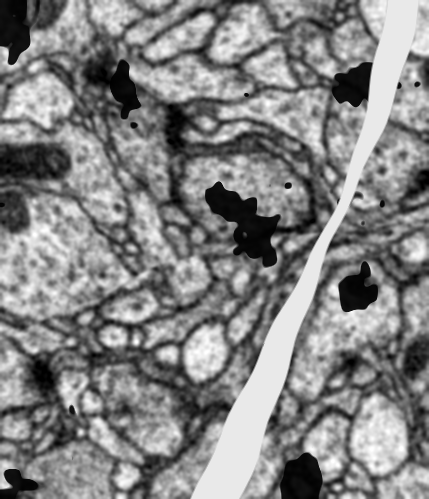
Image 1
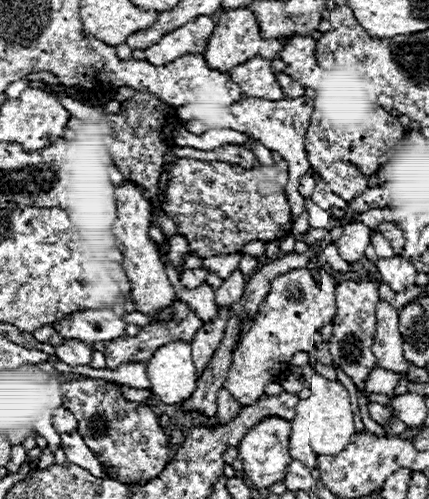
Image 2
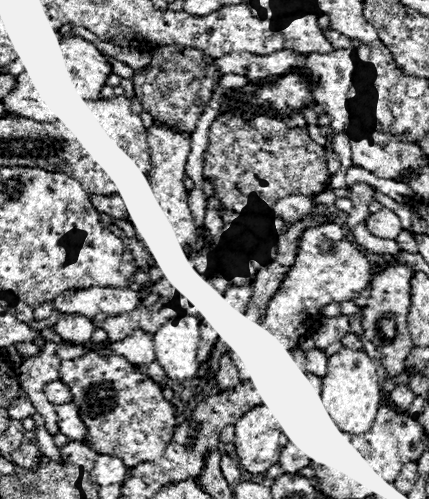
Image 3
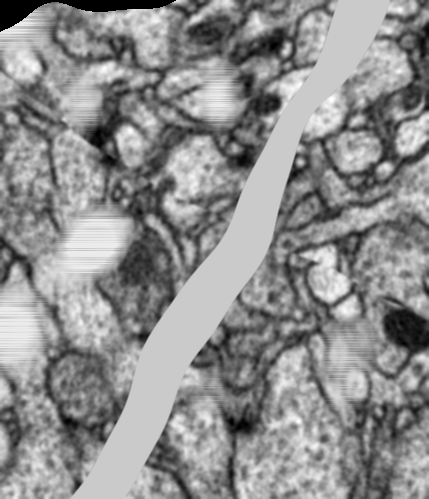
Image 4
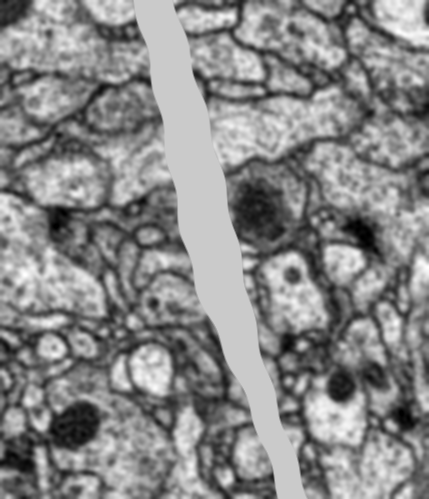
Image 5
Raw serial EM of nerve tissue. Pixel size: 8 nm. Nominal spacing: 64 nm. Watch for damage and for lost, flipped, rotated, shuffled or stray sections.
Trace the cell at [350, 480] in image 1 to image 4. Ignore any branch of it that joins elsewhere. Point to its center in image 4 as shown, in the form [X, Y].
[356, 120]

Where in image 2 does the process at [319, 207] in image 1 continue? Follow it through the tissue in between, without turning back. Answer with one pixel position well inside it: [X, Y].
[314, 235]

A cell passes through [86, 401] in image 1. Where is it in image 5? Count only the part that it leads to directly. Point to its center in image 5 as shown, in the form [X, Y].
[34, 395]

